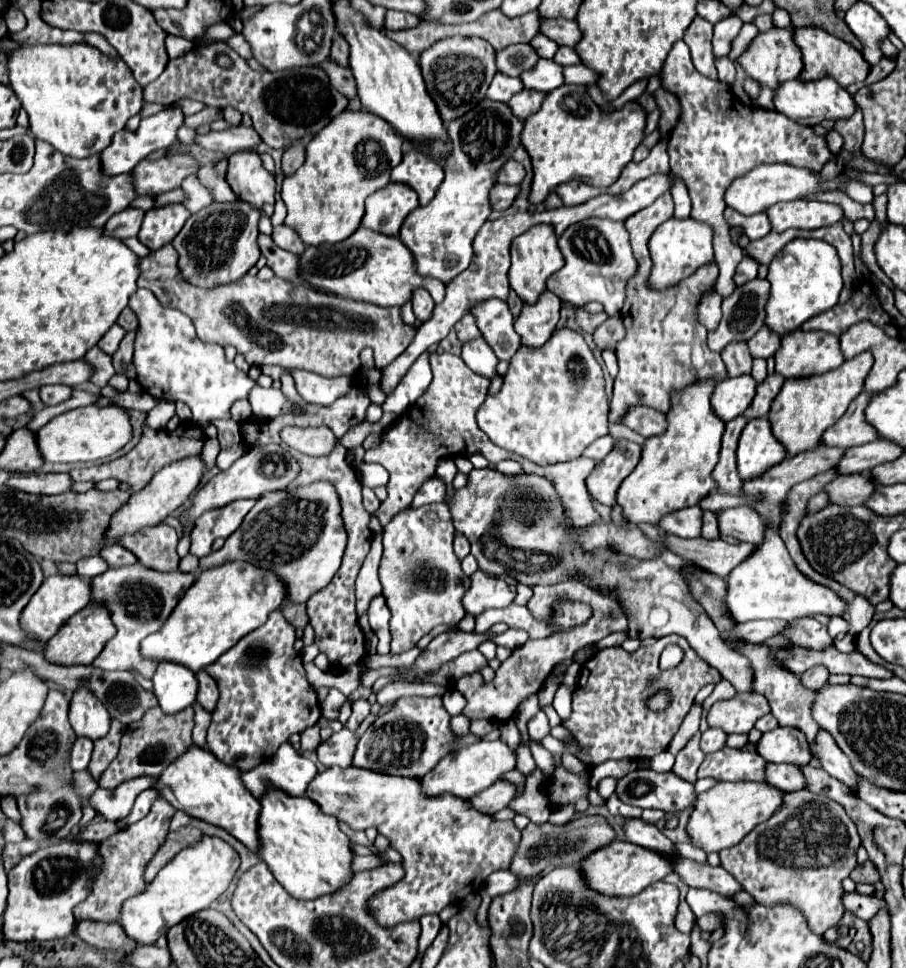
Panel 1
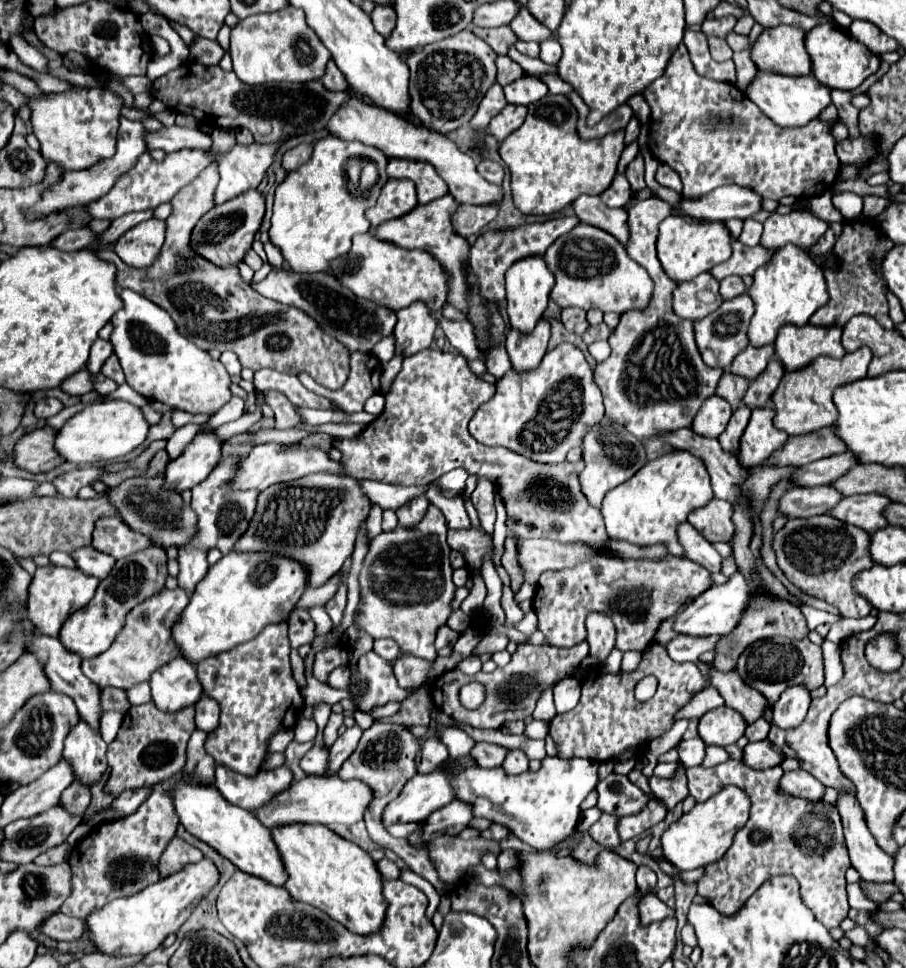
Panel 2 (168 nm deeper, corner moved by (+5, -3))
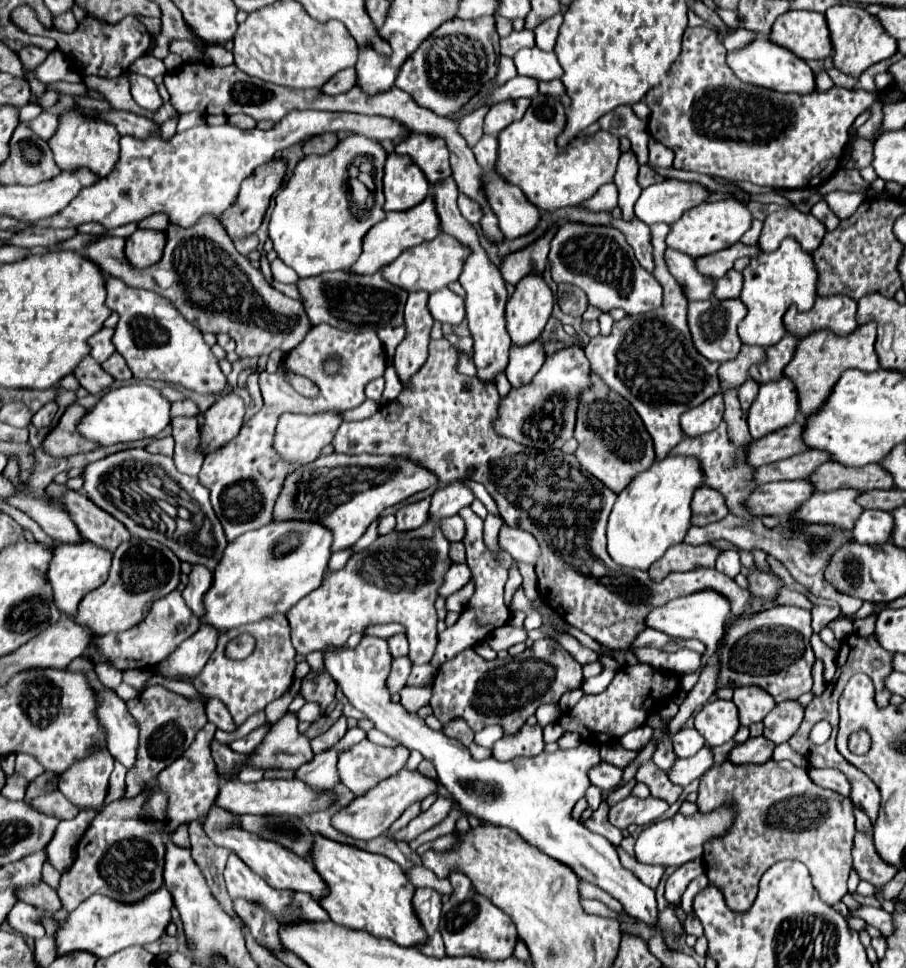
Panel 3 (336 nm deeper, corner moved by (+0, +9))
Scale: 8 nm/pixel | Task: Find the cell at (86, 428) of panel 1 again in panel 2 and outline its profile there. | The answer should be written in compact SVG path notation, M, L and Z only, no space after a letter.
M122 400L94 402L88 404L82 412L74 414L70 420L66 420L66 424L56 432L54 448L66 462L98 464L126 456L146 440L146 434L148 434L148 422L144 420L138 406L132 406Z

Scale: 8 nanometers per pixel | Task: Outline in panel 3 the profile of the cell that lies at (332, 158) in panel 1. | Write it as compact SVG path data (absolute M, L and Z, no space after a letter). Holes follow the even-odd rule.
M349 136L337 144L335 150L323 156L305 156L297 166L285 188L275 198L275 208L269 220L269 238L281 262L291 266L299 278L319 276L323 272L347 270L361 252L363 236L371 226L385 218L383 205L385 150L365 136ZM357 156L369 156L373 164L374 204L369 218L359 220L351 212L351 198L347 188L347 170Z

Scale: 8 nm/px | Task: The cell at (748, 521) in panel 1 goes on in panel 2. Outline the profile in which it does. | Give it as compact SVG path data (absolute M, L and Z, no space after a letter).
M710 500L704 508L690 512L688 522L708 540L708 542L730 542L734 538L732 504L726 500Z

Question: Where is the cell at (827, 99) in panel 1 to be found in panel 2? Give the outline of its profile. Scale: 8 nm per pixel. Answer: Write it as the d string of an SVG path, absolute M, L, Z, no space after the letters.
M758 72L752 84L746 90L746 96L762 110L770 120L774 120L778 126L784 128L796 128L804 126L810 120L818 118L820 112L832 104L830 100L830 88L822 86L814 76L782 76L782 74L772 74L772 72Z

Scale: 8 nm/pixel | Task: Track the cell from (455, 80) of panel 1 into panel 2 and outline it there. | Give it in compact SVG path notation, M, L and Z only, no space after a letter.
M462 30L446 40L418 48L408 60L410 68L410 108L422 124L434 132L448 134L472 120L486 90L496 80L496 52L470 30Z

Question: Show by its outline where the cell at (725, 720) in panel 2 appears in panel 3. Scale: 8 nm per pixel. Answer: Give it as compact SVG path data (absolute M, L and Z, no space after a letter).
M729 700L707 702L695 714L695 730L705 738L707 746L721 746L729 742L739 728L737 708Z

